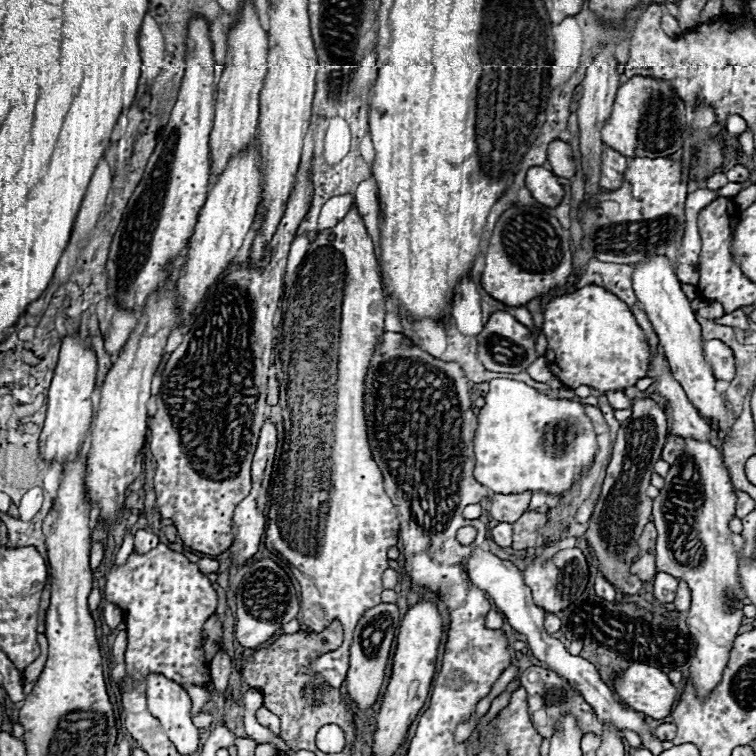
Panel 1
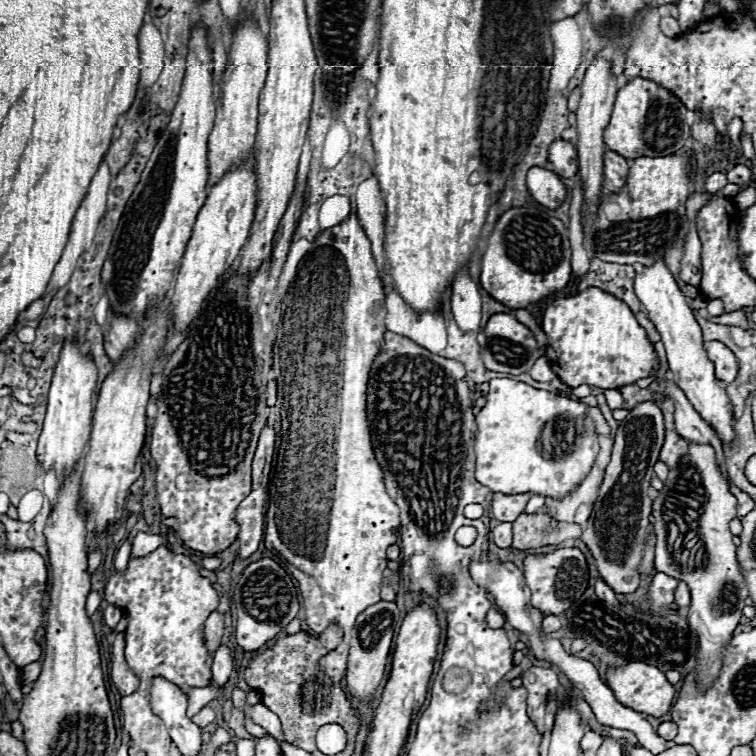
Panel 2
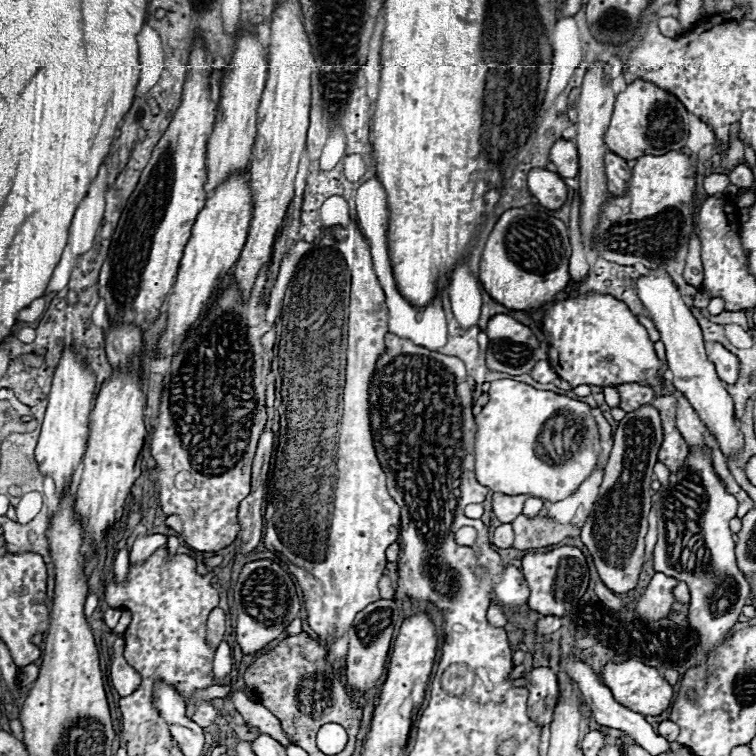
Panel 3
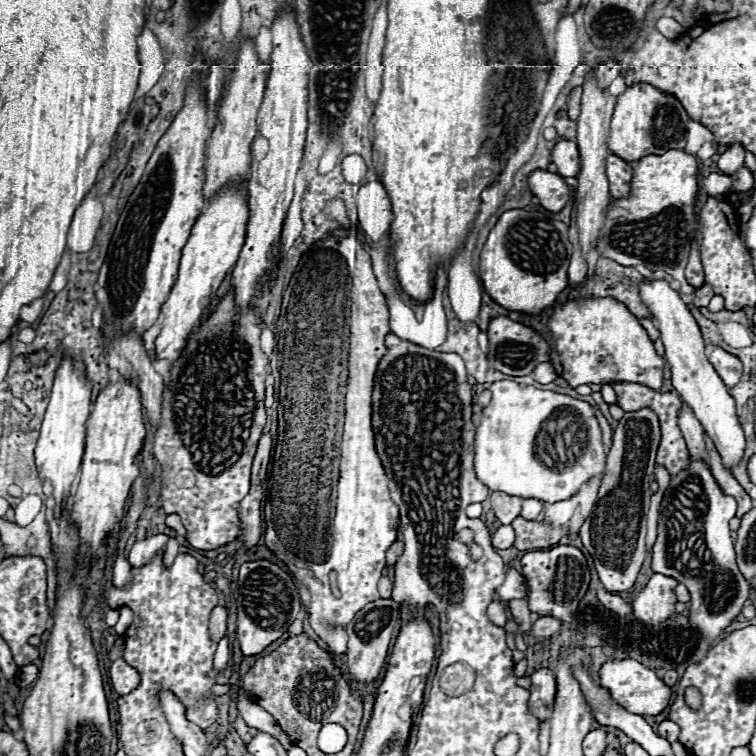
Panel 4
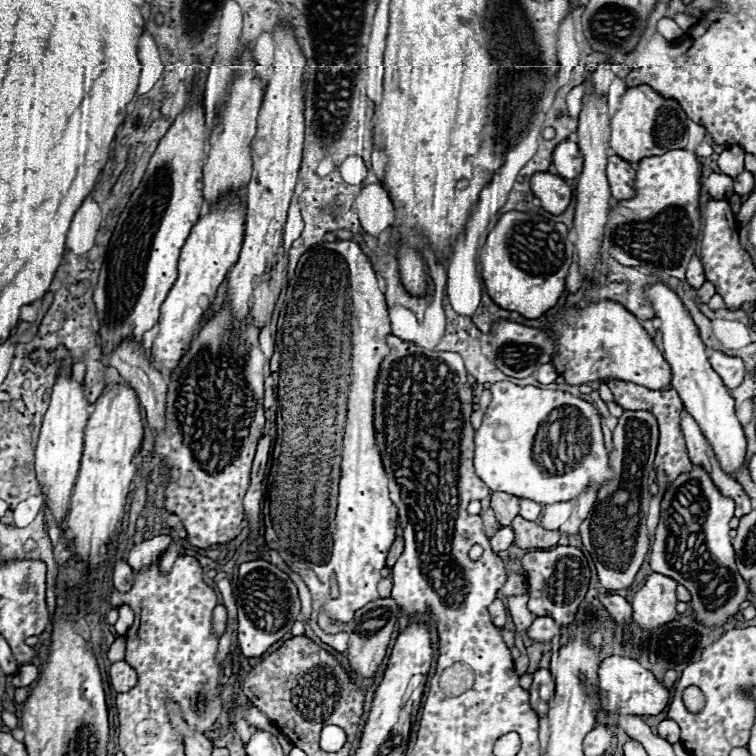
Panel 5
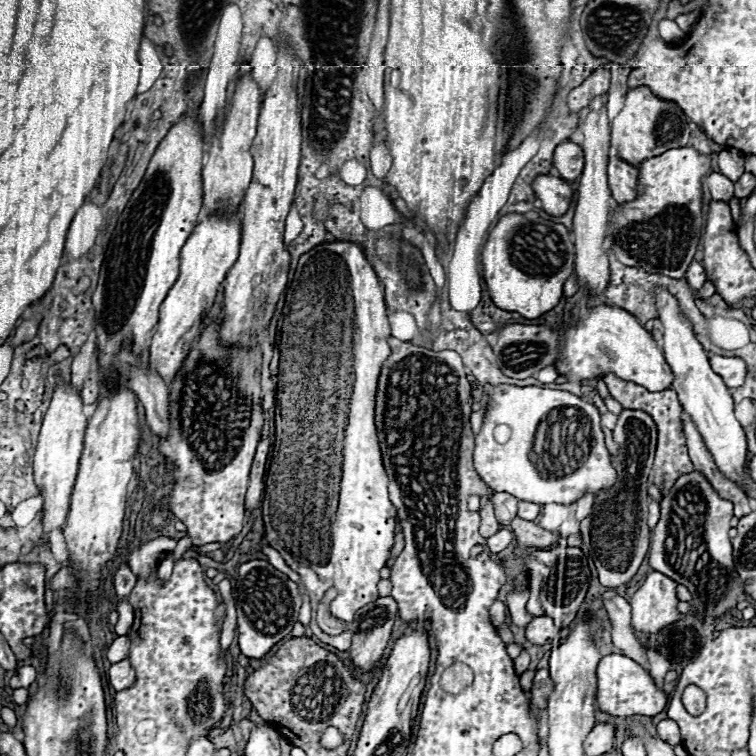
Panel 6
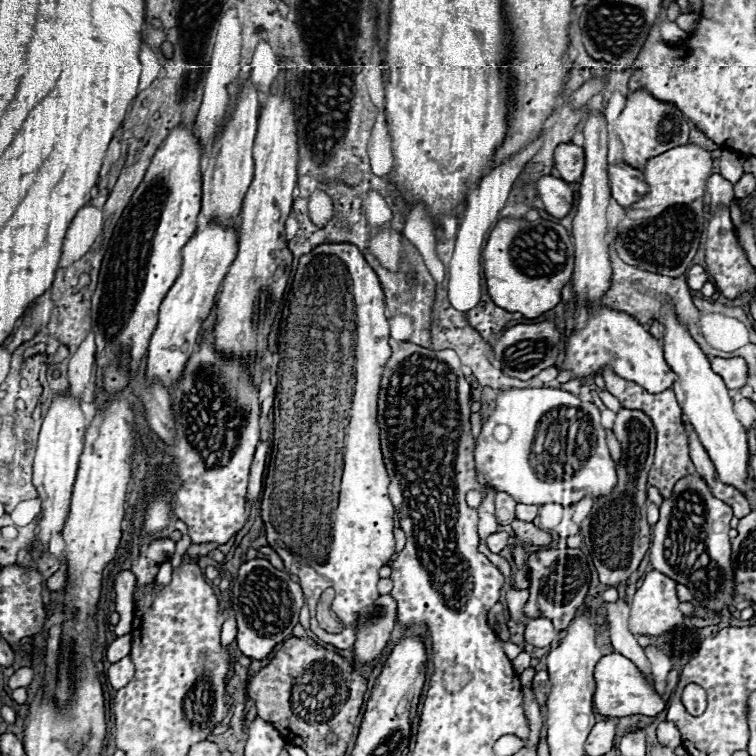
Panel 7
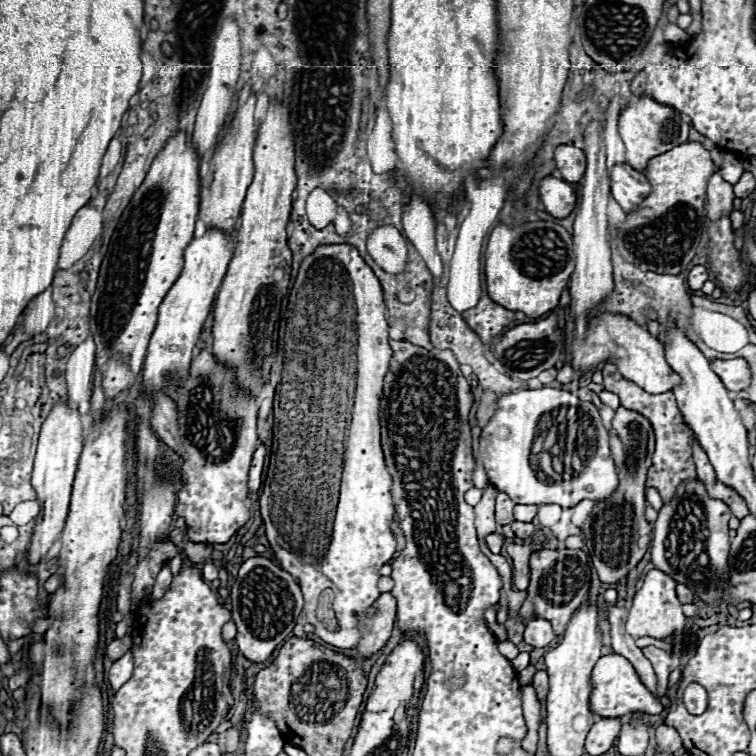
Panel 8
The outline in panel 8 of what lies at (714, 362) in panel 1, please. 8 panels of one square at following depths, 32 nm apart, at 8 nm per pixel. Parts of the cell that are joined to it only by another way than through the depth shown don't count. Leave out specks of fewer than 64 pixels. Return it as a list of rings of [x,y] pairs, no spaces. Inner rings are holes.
[[[730,358],[730,360],[712,360],[712,370],[722,378],[724,386],[728,390],[742,390],[746,384],[750,384],[750,368],[746,360],[742,358]]]

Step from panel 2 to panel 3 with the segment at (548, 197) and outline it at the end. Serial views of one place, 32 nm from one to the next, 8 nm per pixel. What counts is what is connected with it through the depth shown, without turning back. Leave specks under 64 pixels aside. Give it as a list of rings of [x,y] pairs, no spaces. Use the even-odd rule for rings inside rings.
[[[532,168],[528,172],[528,188],[532,196],[548,210],[558,210],[568,198],[568,188],[562,178],[544,168]]]

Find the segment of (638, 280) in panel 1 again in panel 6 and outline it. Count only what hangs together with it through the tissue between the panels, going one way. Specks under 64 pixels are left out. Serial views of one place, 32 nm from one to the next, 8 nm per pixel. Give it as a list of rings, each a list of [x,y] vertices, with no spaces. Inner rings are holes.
[[[654,288],[652,294],[664,330],[664,358],[674,372],[672,386],[678,392],[678,400],[684,412],[694,420],[720,472],[728,480],[734,480],[742,486],[742,472],[746,468],[746,434],[734,416],[734,400],[730,396],[730,390],[726,388],[722,378],[710,368],[708,356],[692,330],[692,322],[682,314],[676,296],[664,288]]]

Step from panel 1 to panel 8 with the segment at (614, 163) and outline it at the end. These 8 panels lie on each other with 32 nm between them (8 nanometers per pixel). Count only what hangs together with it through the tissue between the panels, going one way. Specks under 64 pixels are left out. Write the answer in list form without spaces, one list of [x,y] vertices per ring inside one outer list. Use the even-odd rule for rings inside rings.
[[[616,164],[610,168],[610,186],[614,200],[624,212],[632,212],[650,194],[646,176],[628,164]]]

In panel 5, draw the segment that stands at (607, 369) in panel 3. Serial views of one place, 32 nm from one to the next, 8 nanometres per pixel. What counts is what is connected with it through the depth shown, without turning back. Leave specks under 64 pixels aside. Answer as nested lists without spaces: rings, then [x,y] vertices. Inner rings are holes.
[[[612,300],[588,302],[584,308],[568,306],[556,312],[550,322],[556,336],[556,356],[552,364],[560,376],[572,386],[588,382],[606,382],[608,378],[634,382],[650,390],[662,390],[670,384],[670,366],[654,346],[654,340],[640,326],[638,318],[622,304]]]

